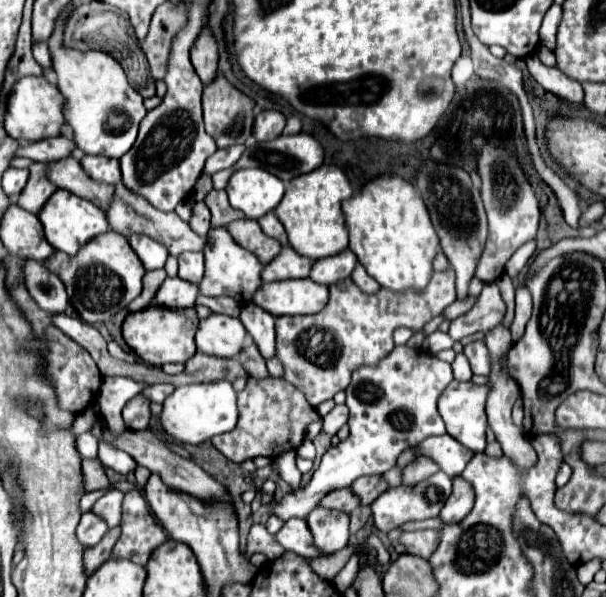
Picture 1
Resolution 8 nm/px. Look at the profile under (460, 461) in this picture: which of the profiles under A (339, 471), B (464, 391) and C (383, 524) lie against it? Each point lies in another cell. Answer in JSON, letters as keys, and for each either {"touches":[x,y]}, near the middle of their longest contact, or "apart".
{"A":{"touches":[430,436]},"B":{"touches":[460,442]},"C":{"touches":[446,473]}}

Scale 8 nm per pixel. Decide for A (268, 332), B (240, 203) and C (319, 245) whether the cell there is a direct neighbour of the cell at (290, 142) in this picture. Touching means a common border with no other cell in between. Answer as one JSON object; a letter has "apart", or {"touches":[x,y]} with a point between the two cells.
{"A":"apart","B":{"touches":[258,168]},"C":{"touches":[304,173]}}

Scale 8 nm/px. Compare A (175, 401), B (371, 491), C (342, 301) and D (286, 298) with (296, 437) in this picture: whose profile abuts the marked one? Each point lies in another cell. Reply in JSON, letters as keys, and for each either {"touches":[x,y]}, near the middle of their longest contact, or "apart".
{"A":{"touches":[236,421]},"B":"apart","C":{"touches":[301,392]},"D":"apart"}

